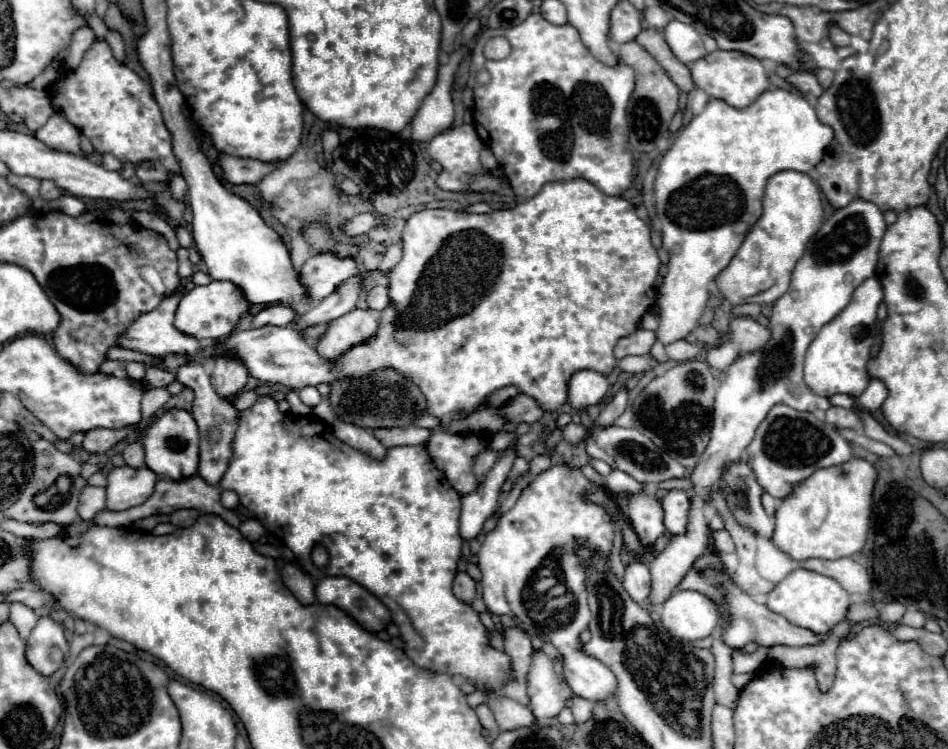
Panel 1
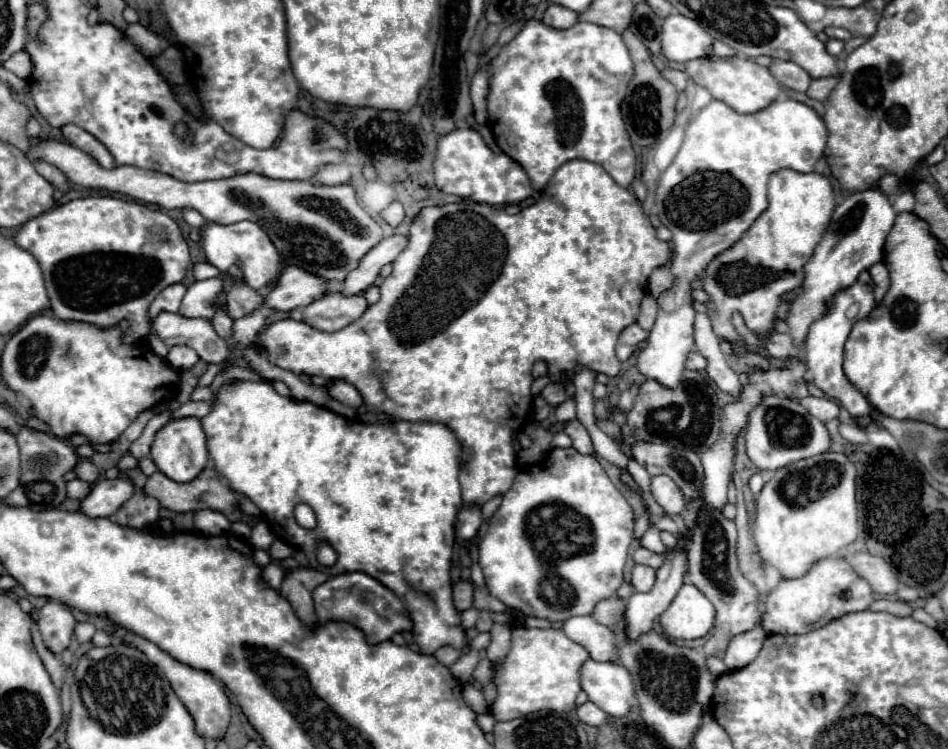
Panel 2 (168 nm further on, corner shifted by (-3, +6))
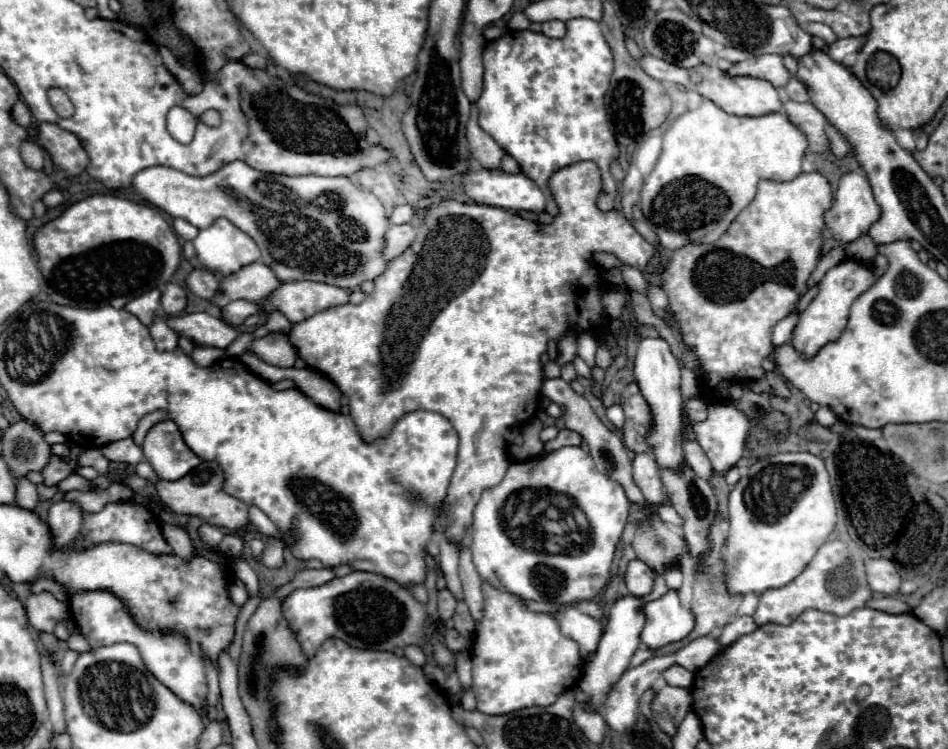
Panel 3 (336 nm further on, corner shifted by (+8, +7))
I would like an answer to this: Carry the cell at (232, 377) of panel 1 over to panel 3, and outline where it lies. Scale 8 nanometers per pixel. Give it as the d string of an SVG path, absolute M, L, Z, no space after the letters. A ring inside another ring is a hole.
M232 301L222 309L222 319L232 325L232 327L240 327L252 313L258 313L260 307L250 303L250 301Z

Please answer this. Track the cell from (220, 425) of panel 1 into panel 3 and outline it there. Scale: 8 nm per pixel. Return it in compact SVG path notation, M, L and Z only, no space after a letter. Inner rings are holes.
M158 315L150 327L150 335L158 351L172 351L178 347L178 335L166 325L166 317Z

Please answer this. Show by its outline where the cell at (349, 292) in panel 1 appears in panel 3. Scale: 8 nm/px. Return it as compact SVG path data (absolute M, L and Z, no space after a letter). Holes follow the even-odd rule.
M392 225L384 237L384 259L394 259L402 255L414 241L416 227L414 225Z

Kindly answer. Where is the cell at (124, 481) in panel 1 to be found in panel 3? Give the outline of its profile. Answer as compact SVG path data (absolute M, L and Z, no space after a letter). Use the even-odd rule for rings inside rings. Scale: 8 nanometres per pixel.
M62 499L52 505L52 509L48 511L46 523L52 529L54 543L58 547L68 547L78 537L82 529L82 517L84 517L84 511L78 503Z

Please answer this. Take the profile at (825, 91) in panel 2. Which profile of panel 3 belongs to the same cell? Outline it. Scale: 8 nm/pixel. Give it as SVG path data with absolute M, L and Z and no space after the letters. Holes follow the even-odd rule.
M790 79L788 85L786 85L786 91L788 91L788 97L792 101L810 101L810 95L808 95L808 89L796 81L796 79Z

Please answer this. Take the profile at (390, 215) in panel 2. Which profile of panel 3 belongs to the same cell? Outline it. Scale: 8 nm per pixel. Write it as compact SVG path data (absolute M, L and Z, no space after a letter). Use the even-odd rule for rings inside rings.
M398 205L390 213L390 221L392 223L410 223L412 215L414 215L414 211L412 211L410 205Z

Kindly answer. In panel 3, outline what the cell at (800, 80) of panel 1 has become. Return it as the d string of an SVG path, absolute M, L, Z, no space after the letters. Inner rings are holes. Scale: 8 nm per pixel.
M774 53L758 55L758 57L750 57L746 61L740 61L728 73L730 75L748 75L748 77L766 79L774 87L786 85L792 77L790 71L784 67L784 59L780 55L774 55Z

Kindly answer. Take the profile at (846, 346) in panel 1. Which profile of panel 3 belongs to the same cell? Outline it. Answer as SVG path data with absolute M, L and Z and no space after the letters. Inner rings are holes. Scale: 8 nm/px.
M846 259L840 265L836 265L834 269L830 269L818 285L816 299L812 299L812 303L798 317L796 331L792 333L792 347L796 351L800 351L800 355L804 355L804 359L812 359L826 343L836 341L840 337L842 329L846 327L850 305L854 303L856 297L860 297L864 291L868 291L874 281L876 279L874 279L872 269L866 265L860 265L858 261L852 261L852 259Z

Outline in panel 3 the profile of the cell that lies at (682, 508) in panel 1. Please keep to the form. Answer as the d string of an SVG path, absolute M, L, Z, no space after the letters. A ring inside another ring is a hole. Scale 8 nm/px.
M640 453L634 457L632 463L632 475L636 485L642 489L644 497L648 503L662 503L664 501L664 491L662 491L662 481L658 475L658 465L652 453Z

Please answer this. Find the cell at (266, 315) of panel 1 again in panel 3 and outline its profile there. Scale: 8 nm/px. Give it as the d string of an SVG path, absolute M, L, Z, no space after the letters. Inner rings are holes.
M194 269L188 277L188 289L194 295L212 301L212 295L216 295L216 291L220 291L220 281L206 269Z

